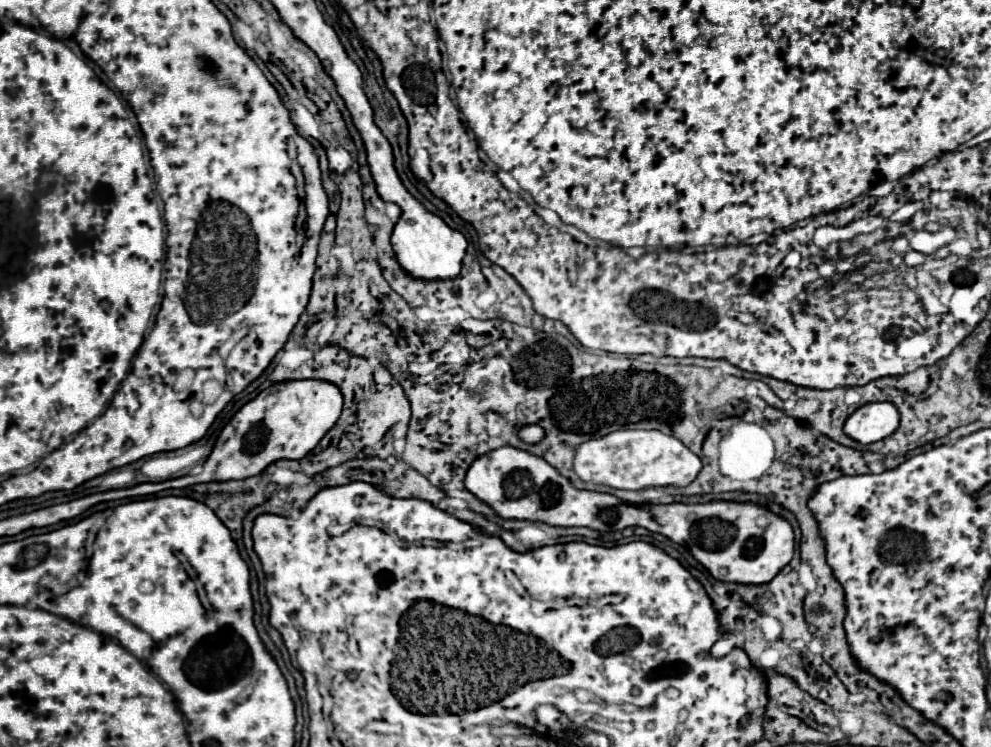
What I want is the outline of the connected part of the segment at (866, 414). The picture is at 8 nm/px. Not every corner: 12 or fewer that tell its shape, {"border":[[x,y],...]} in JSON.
{"border":[[891,402],[857,408],[845,434],[861,444],[891,436],[899,426]]}

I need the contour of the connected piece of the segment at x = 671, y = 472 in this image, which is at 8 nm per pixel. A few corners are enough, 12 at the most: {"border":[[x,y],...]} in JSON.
{"border":[[659,430],[583,442],[575,474],[621,490],[687,486],[701,460]]}

